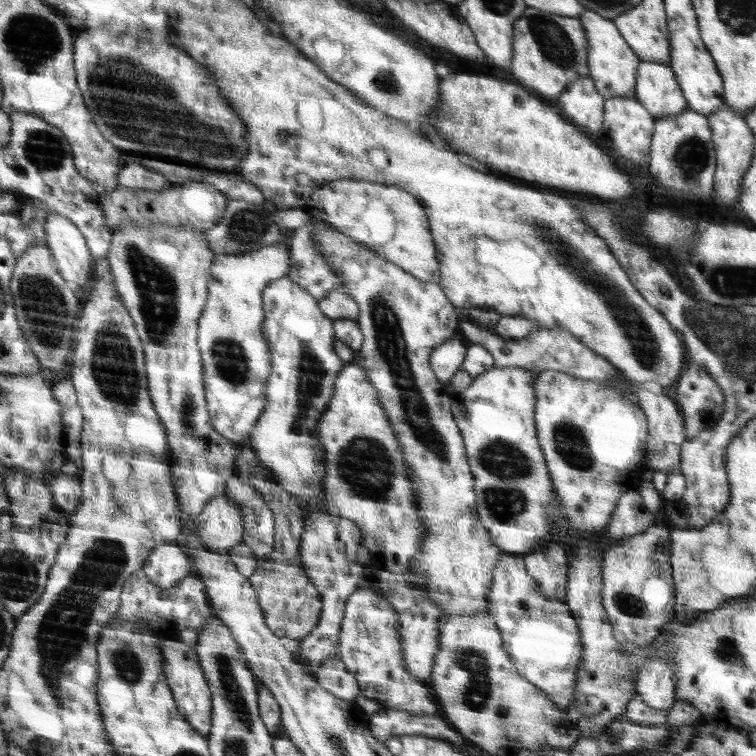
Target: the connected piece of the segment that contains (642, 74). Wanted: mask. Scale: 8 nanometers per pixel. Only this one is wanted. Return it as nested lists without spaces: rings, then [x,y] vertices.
[[[642,61],[634,92],[655,118],[678,114],[687,108],[687,99],[670,64]]]

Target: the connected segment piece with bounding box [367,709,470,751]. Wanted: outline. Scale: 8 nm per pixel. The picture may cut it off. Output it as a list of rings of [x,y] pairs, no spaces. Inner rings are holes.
[[[381,709],[374,712],[367,717],[370,723],[372,735],[376,736],[376,739],[385,743],[388,737],[396,735],[426,735],[429,737],[435,737],[443,741],[448,741],[450,744],[455,745],[459,749],[468,750],[470,742],[468,742],[455,728],[449,727],[444,718],[430,715],[415,715],[406,711],[396,709]]]

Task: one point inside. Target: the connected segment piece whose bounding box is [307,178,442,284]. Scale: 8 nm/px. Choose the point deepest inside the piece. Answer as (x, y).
(394, 222)

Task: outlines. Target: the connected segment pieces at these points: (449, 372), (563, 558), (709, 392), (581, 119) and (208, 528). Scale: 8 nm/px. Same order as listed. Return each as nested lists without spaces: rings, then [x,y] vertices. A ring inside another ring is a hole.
[[[454,333],[452,338],[436,346],[431,353],[430,364],[440,382],[448,383],[462,367],[467,356],[469,341],[462,333]]]
[[[552,547],[546,552],[523,555],[528,574],[535,578],[538,588],[550,600],[566,602],[569,575],[568,548]]]
[[[690,364],[678,380],[676,404],[684,414],[687,439],[713,428],[724,412],[724,394],[716,380],[704,370]]]
[[[576,77],[557,98],[564,116],[574,124],[601,134],[606,100],[591,77]]]
[[[222,496],[208,502],[198,518],[194,518],[193,524],[197,529],[192,531],[213,553],[226,555],[244,539],[242,509],[230,497]]]

